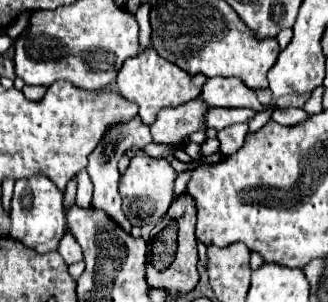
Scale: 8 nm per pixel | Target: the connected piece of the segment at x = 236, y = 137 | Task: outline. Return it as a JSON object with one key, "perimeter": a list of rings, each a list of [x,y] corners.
{"perimeter":[[[233,124],[233,126],[225,126],[223,130],[217,132],[217,138],[219,138],[219,150],[229,156],[233,152],[237,152],[241,146],[243,146],[243,140],[245,140],[245,134],[247,134],[247,124]]]}

